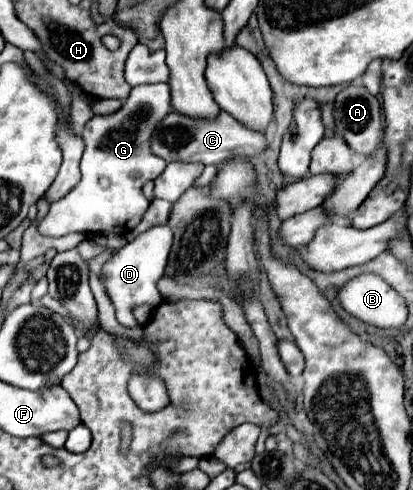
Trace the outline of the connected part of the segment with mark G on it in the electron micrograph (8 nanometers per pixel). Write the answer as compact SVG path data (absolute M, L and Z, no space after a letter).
M167 84L135 86L123 106L107 116L93 116L81 136L85 152L81 158L81 182L49 208L37 230L45 236L63 236L71 232L83 234L127 234L143 218L149 200L143 196L147 180L155 180L167 162L153 154L151 138L161 120L171 112L171 92Z

